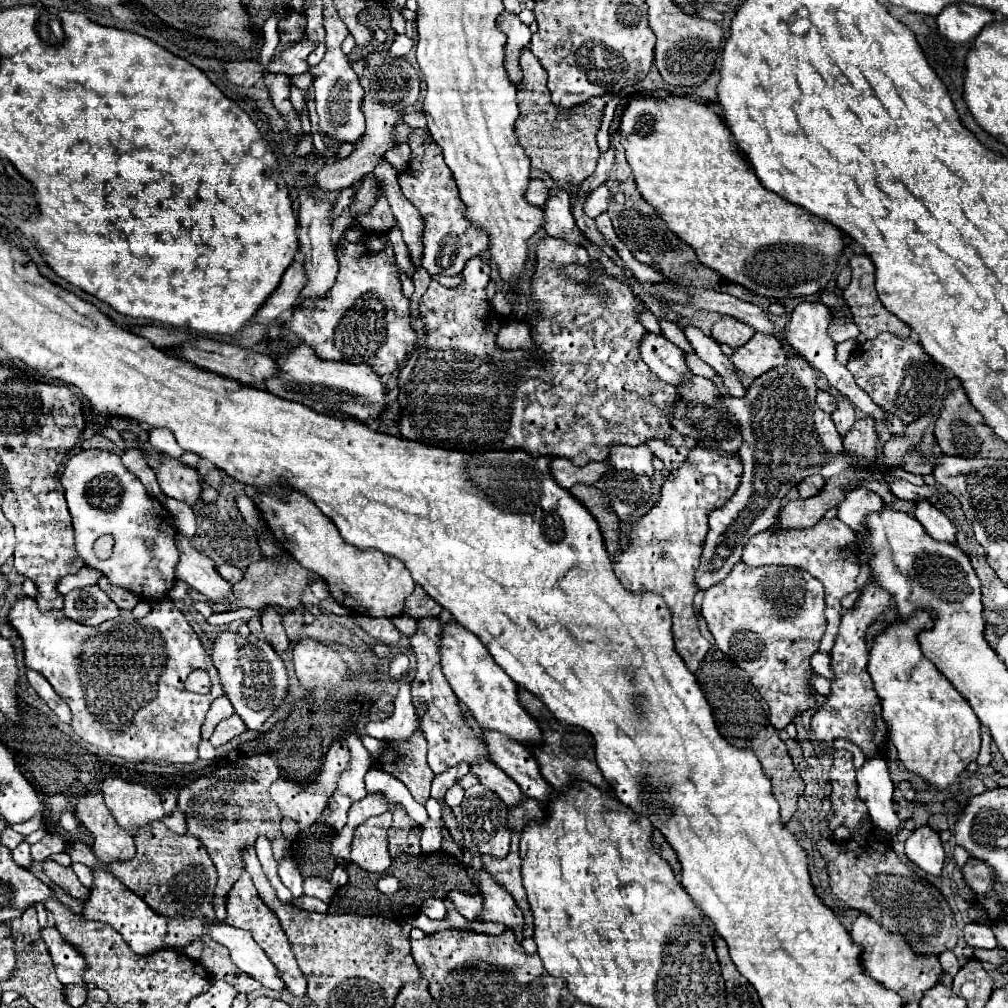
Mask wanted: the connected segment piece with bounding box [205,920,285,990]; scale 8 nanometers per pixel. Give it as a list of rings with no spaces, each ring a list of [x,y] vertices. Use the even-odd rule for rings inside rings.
[[[219,920],[205,924],[205,932],[209,932],[211,940],[227,946],[227,950],[231,952],[233,964],[241,972],[259,980],[267,988],[273,988],[273,990],[285,988],[279,974],[277,974],[277,968],[269,962],[265,952],[257,946],[251,932],[245,932],[241,928],[233,928],[233,926],[219,922]]]

